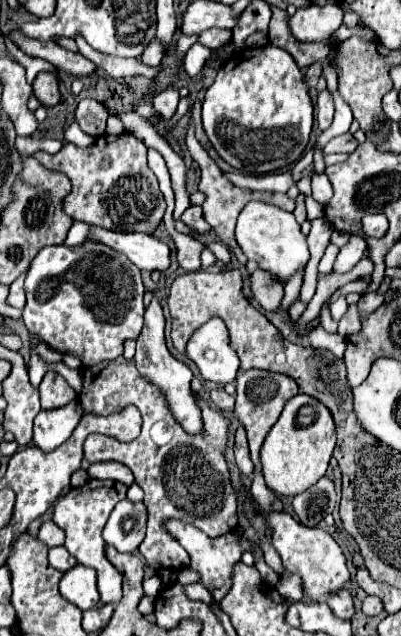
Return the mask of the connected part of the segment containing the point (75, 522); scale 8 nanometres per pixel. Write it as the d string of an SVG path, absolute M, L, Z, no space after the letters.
M91 479L79 489L67 489L55 503L53 507L53 521L57 527L65 531L65 549L81 563L87 567L93 567L97 571L97 587L101 593L103 603L117 603L121 599L121 573L105 559L105 541L101 537L101 531L109 519L109 513L113 507L125 499L127 487L117 483L117 481L97 481Z

